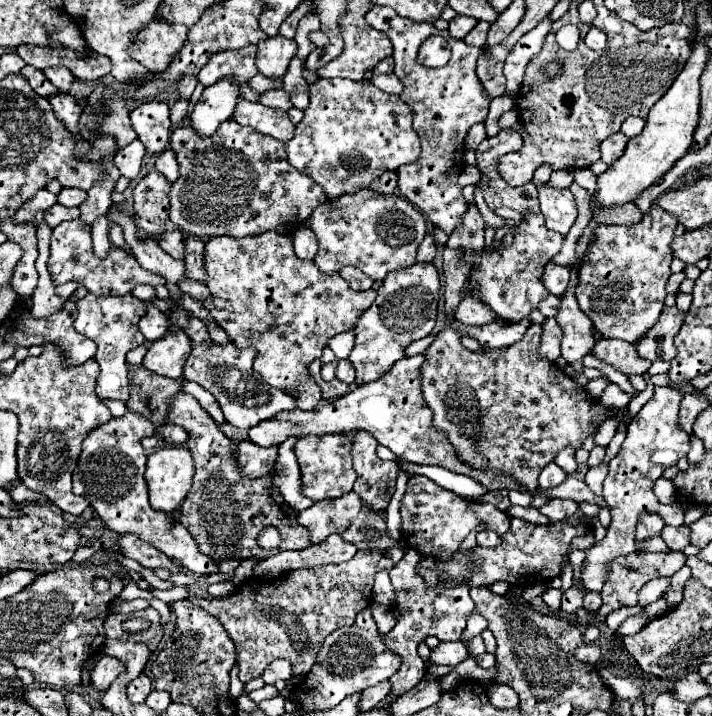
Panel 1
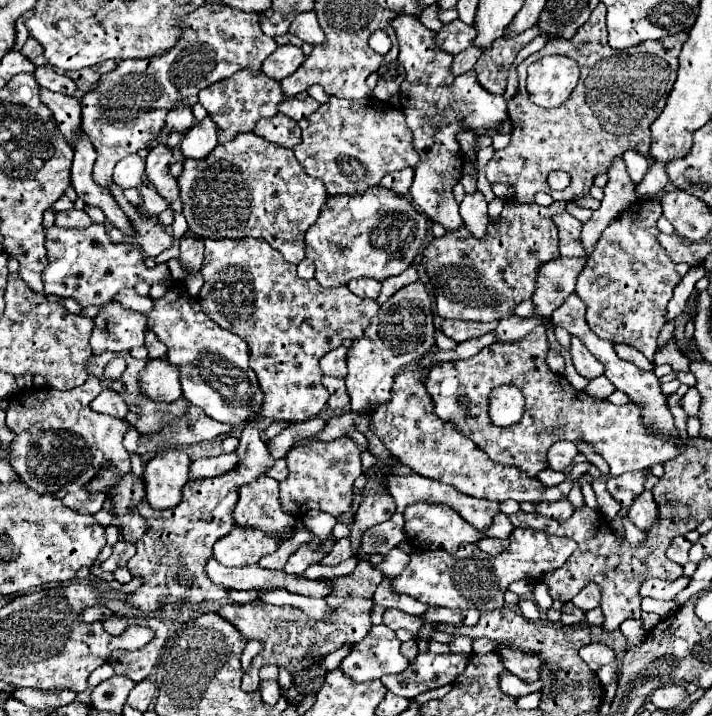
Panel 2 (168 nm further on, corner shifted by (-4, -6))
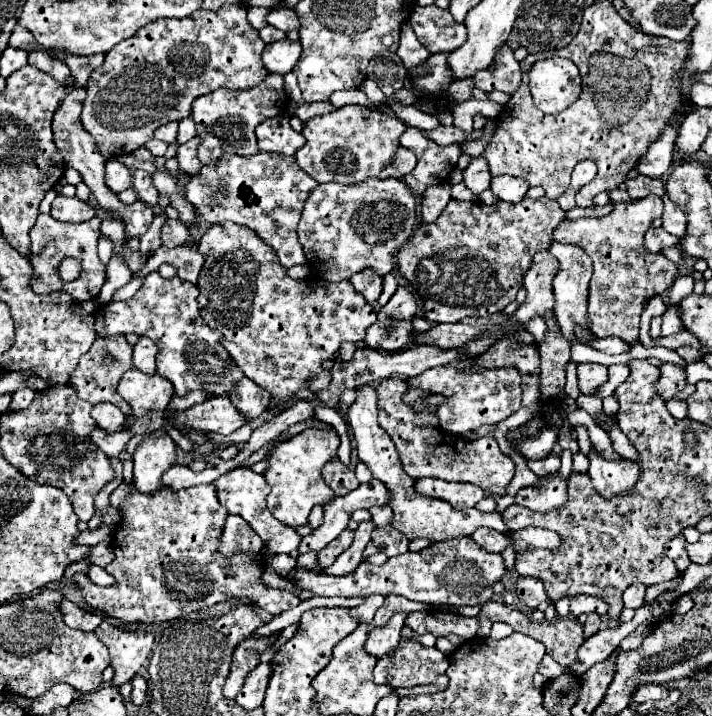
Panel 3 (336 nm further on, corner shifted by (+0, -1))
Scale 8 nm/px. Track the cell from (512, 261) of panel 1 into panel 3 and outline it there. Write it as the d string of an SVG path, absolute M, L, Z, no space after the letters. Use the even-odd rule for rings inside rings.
M523 198L517 204L495 202L489 210L483 202L459 202L451 200L439 218L431 224L419 224L411 242L407 242L397 254L397 270L411 282L415 292L423 300L423 318L427 322L459 322L467 316L491 316L501 312L517 296L521 280L531 266L535 252L547 250L553 230L565 220L565 212L555 200L549 198Z

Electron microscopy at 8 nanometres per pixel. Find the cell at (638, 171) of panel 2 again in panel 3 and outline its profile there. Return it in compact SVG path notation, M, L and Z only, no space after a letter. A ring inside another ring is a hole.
M637 176L635 180L627 180L627 192L631 198L645 198L649 194L657 194L659 198L665 196L665 184L661 178L651 180L647 176Z

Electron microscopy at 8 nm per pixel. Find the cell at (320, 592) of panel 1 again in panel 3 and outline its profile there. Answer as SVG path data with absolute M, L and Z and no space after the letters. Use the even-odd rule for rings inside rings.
M273 638L259 640L259 642L241 642L235 652L233 652L233 662L231 662L231 674L227 676L225 682L225 698L233 700L237 692L243 686L245 676L259 664L259 656L265 652L265 648L273 642Z

